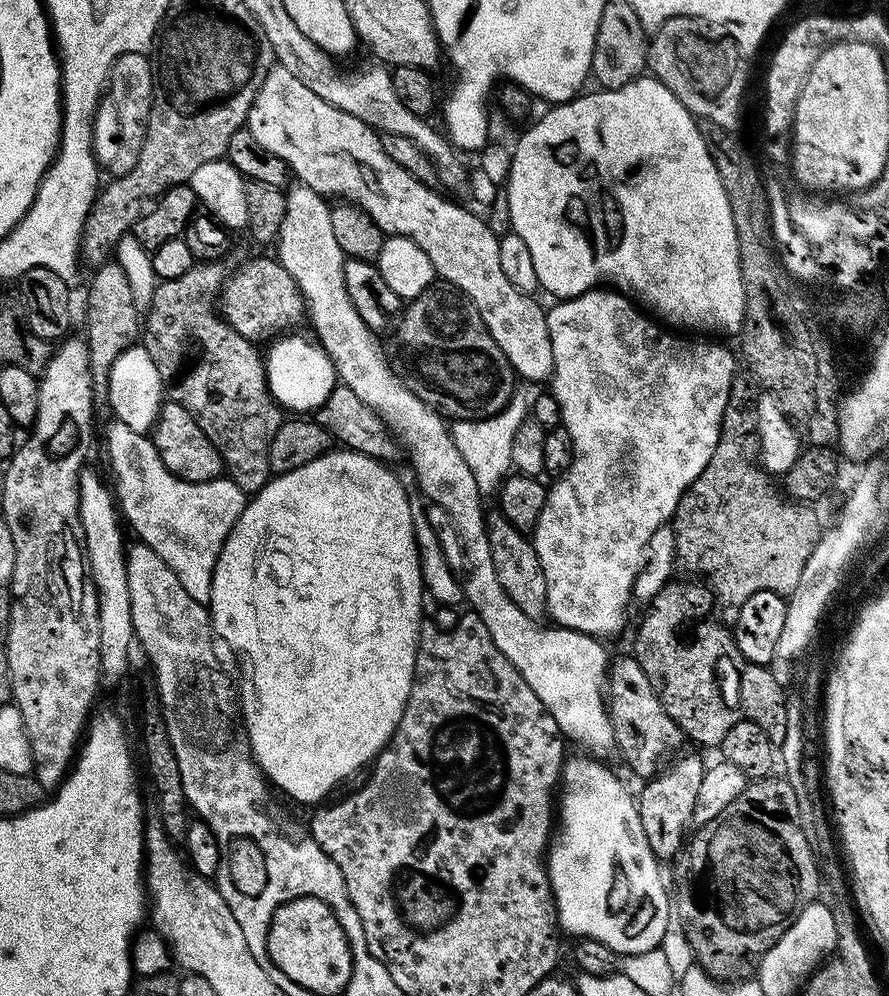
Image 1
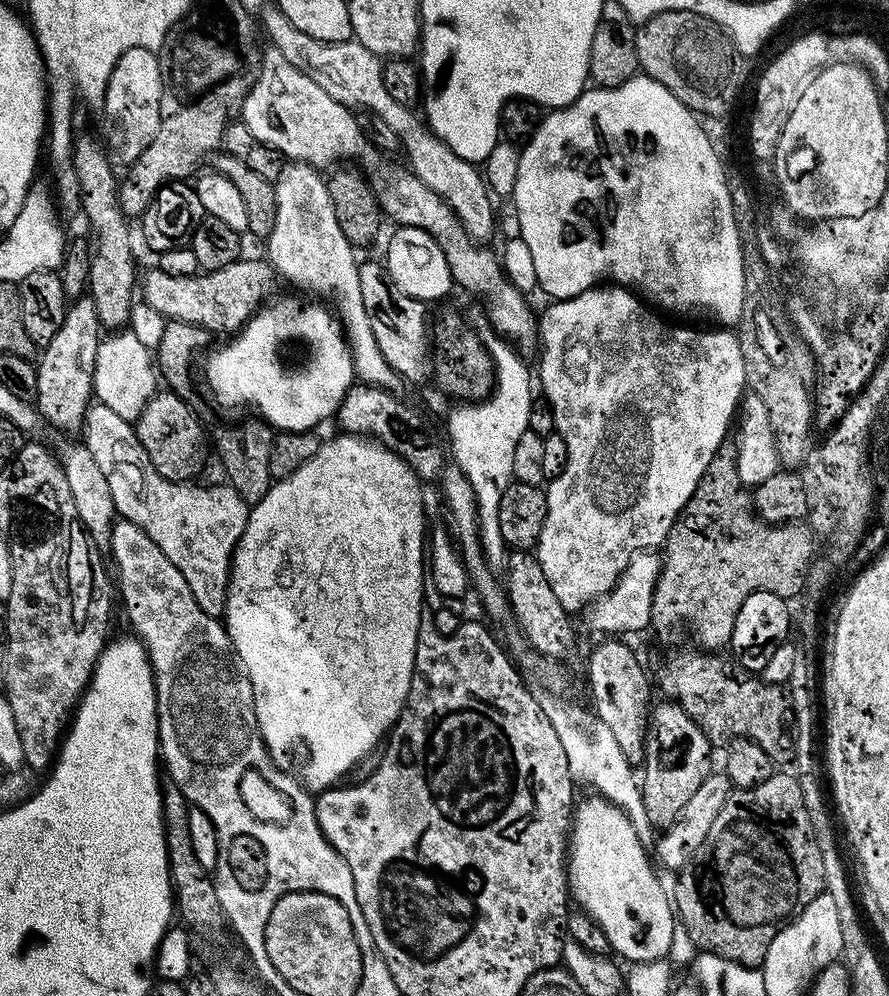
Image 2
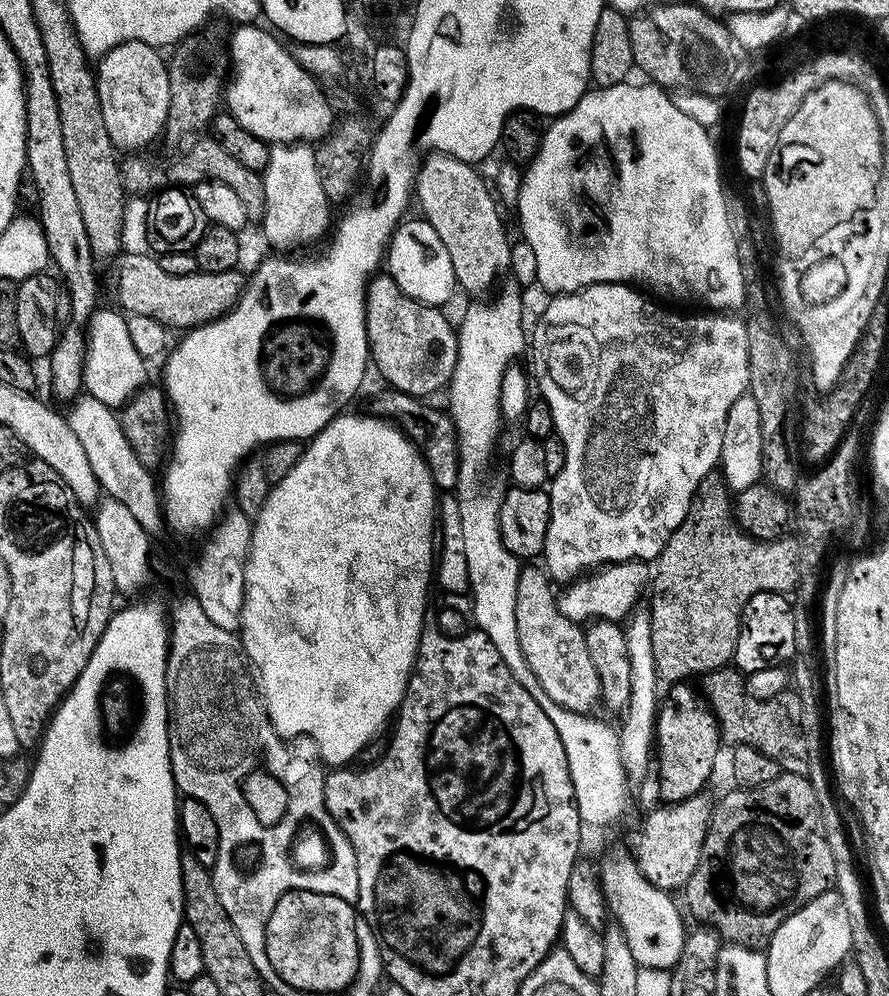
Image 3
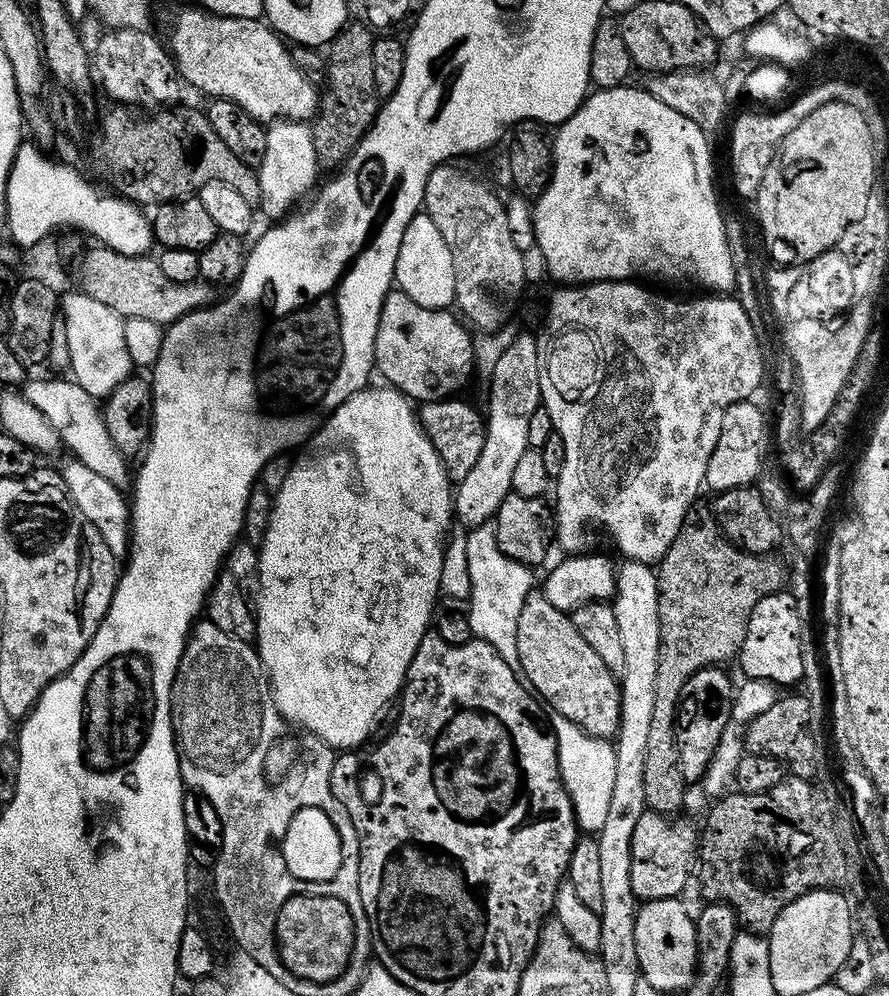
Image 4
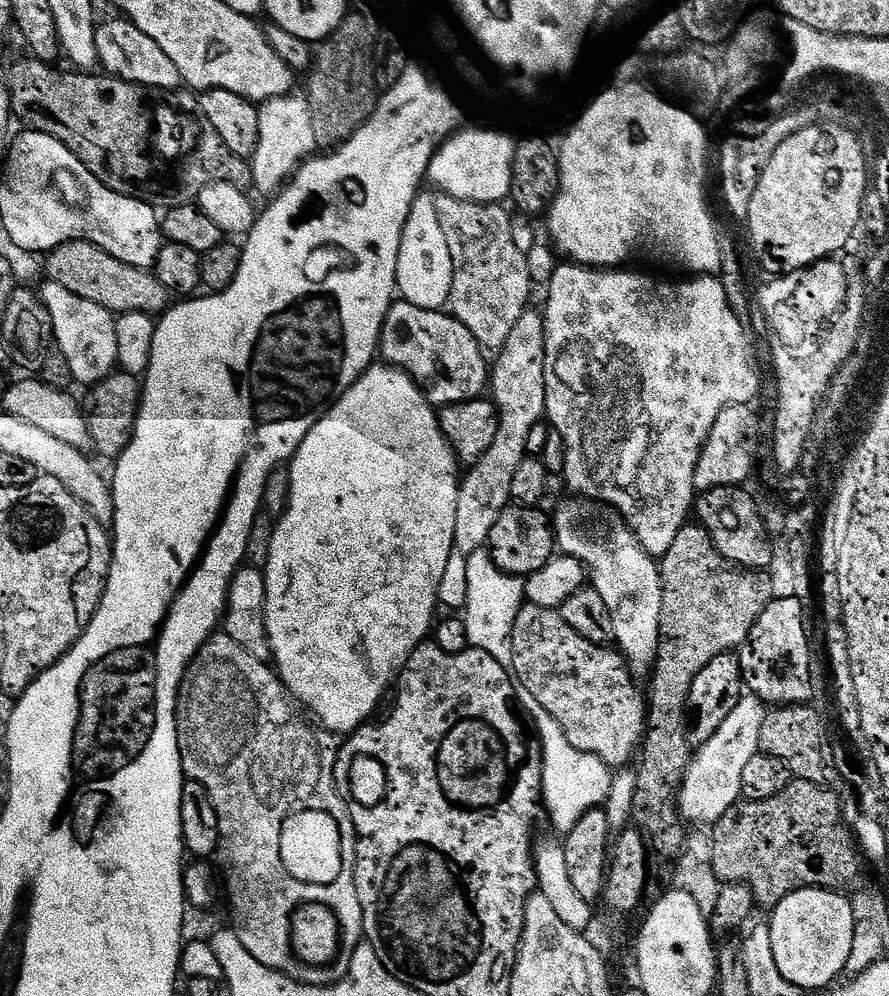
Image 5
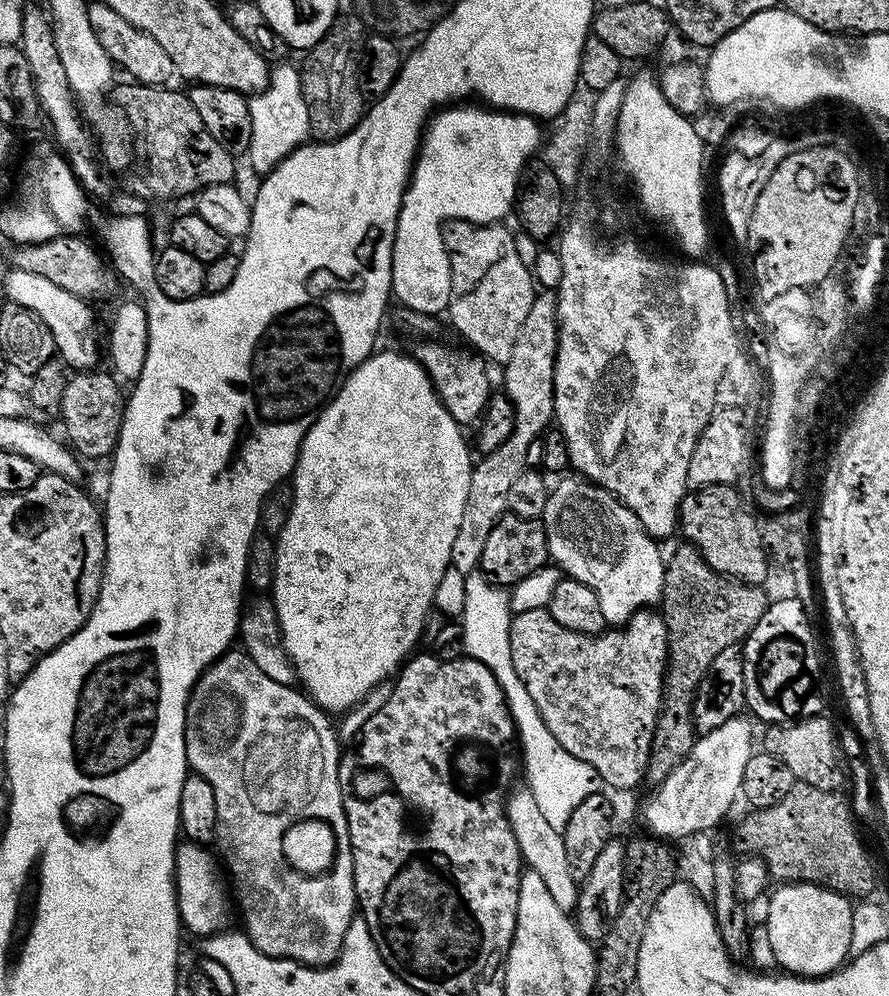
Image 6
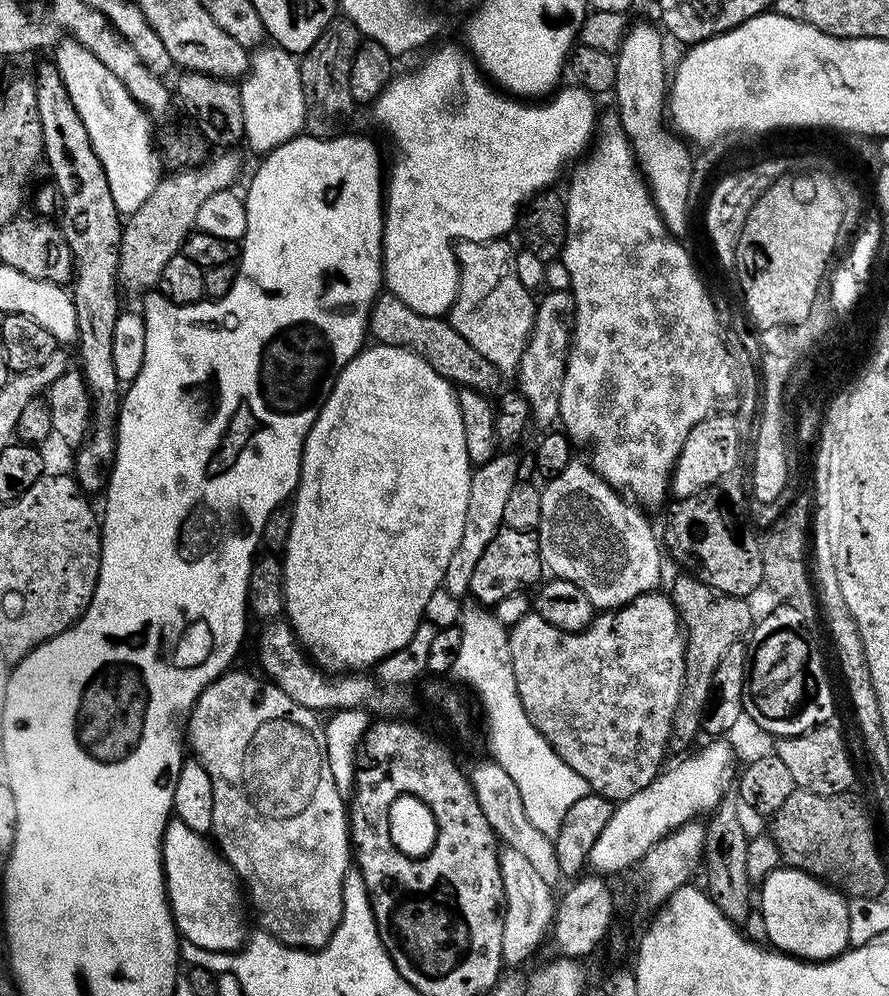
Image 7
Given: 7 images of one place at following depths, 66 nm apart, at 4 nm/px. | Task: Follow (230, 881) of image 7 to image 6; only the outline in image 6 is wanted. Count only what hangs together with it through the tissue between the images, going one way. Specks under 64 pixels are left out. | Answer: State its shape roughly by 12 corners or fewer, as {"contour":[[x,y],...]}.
{"contour":[[205,845],[176,849],[176,905],[196,938],[228,920],[230,888]]}

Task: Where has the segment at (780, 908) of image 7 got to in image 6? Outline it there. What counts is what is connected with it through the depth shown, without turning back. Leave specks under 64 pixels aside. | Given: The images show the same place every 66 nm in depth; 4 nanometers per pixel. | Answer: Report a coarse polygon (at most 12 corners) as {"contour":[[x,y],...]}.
{"contour":[[816,884],[768,900],[785,973],[829,975],[849,959],[853,901]]}

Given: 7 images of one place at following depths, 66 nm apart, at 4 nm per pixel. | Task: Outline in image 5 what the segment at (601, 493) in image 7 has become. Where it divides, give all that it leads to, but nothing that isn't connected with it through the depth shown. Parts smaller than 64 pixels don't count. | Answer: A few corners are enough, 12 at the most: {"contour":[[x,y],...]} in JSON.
{"contour":[[573,495],[554,544],[584,565],[633,677],[660,641],[660,569],[615,508]]}

